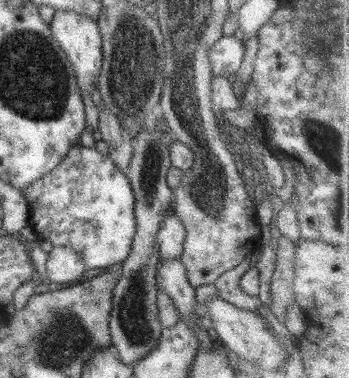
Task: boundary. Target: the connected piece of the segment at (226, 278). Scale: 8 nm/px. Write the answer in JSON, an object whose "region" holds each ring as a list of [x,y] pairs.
{"region":[[[258,252],[247,254],[235,268],[220,274],[217,280],[215,280],[213,285],[218,292],[217,296],[221,298],[221,300],[225,300],[225,302],[229,302],[230,305],[234,305],[239,309],[257,311],[261,305],[259,298],[255,297],[253,299],[243,293],[239,288],[239,278],[241,278],[241,274],[255,266],[257,254]]]}

